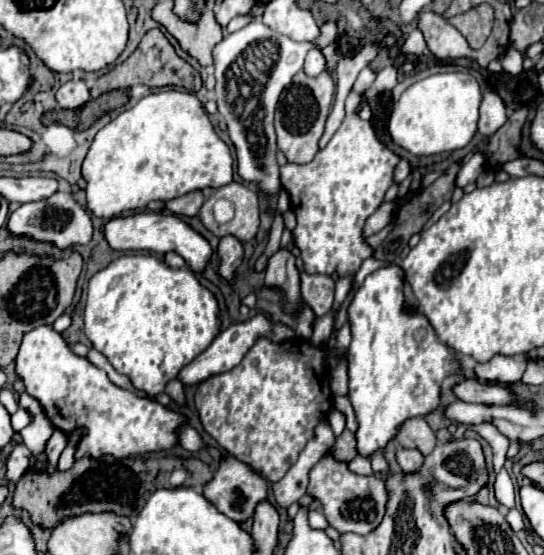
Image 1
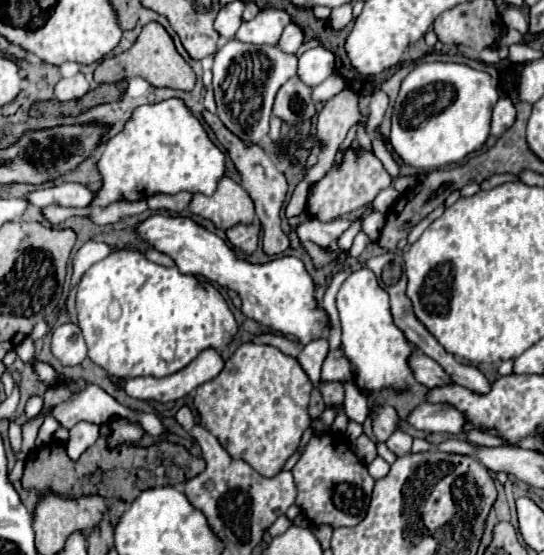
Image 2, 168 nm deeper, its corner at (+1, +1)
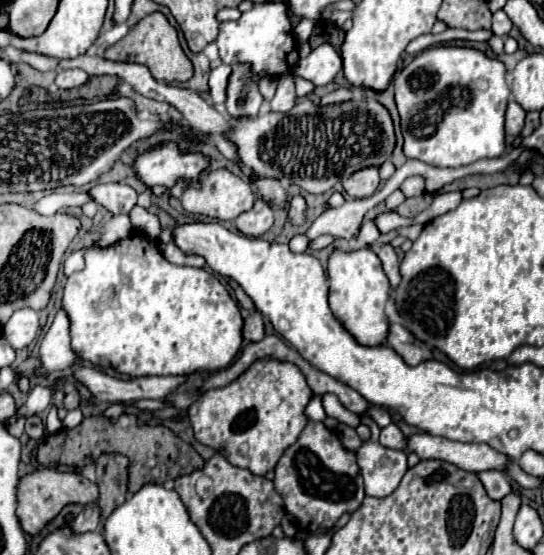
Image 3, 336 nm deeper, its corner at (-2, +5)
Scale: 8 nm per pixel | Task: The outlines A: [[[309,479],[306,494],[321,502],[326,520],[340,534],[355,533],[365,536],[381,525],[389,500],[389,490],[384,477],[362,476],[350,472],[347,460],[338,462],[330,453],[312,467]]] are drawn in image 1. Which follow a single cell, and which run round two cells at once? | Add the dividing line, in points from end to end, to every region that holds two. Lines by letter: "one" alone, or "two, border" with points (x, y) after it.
A: one

